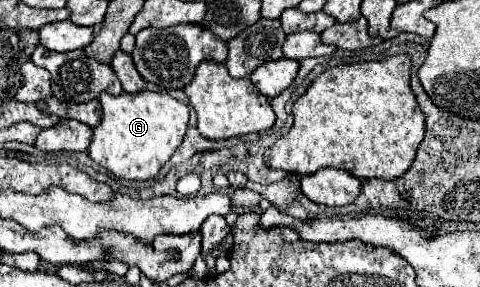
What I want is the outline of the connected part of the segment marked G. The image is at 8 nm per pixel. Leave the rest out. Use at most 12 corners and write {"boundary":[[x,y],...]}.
{"boundary":[[103,93],[89,157],[155,177],[185,137],[167,93]]}

